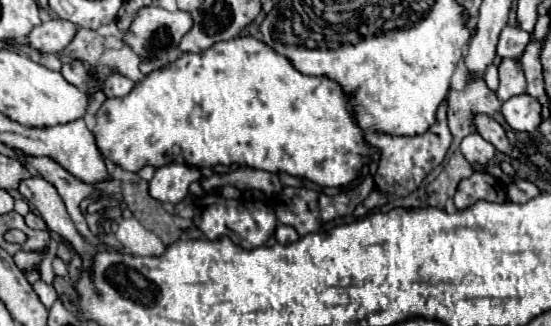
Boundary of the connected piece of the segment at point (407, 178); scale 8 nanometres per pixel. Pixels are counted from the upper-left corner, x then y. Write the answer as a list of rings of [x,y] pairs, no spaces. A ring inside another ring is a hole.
[[[446,101],[438,107],[438,117],[436,117],[434,127],[422,135],[400,137],[400,135],[376,133],[376,131],[368,133],[366,143],[380,149],[380,155],[382,155],[378,163],[378,171],[376,171],[376,189],[394,197],[410,195],[422,183],[422,179],[444,161],[450,141],[452,137],[450,137],[448,123],[446,123]]]

